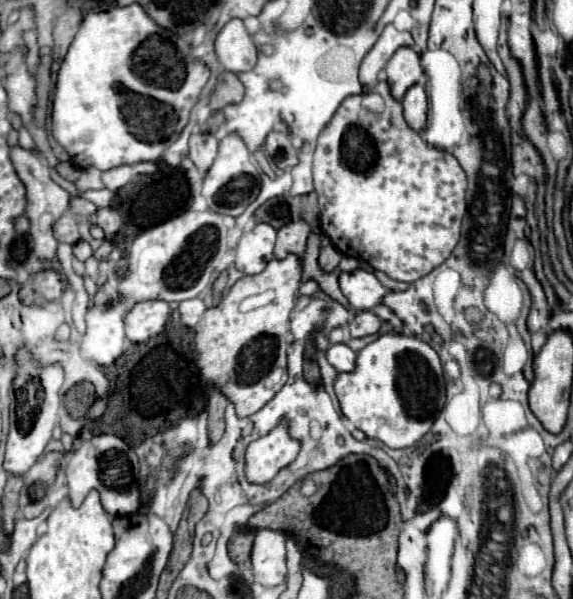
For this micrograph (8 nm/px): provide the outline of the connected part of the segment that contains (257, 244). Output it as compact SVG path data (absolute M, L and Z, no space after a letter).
M256 224L254 230L240 236L234 248L234 264L242 274L258 274L274 258L276 230L270 224Z

